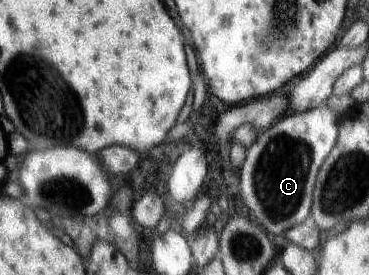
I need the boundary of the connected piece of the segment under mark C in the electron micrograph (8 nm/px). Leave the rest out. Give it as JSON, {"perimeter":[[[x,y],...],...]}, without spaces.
{"perimeter":[[[326,103],[303,113],[284,114],[266,130],[257,133],[257,139],[246,148],[238,197],[248,208],[251,220],[264,226],[276,239],[310,216],[319,168],[336,144],[338,118]]]}

